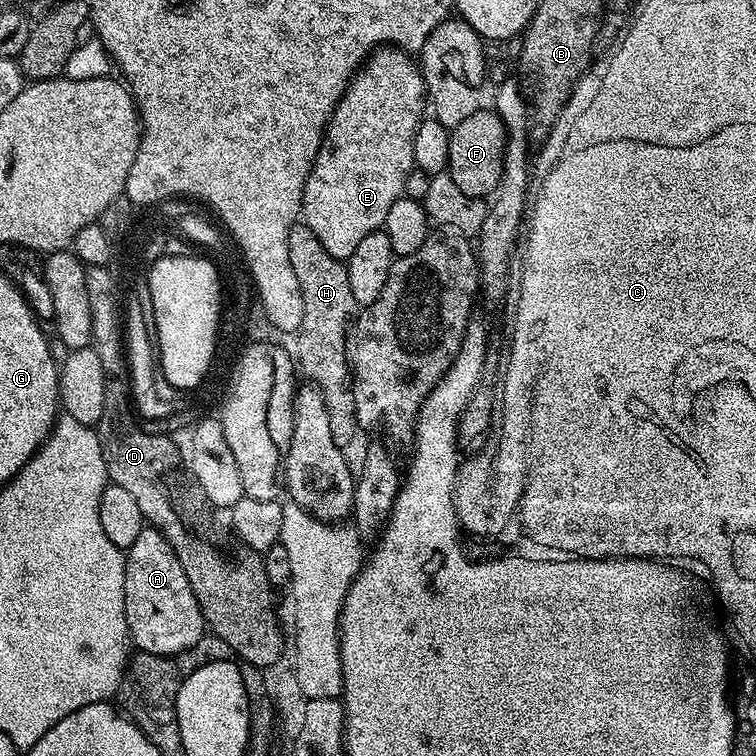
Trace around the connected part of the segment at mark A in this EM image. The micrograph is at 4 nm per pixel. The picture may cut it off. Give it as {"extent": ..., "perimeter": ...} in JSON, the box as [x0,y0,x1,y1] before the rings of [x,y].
{"extent":[124,526,205,657],"perimeter":[[[146,526],[134,538],[134,546],[126,549],[124,561],[124,609],[128,623],[128,635],[133,645],[137,644],[140,652],[149,652],[152,656],[179,657],[187,648],[193,648],[205,635],[204,615],[198,606],[198,598],[190,590],[190,582],[186,582],[186,570],[182,562],[178,562],[178,554],[170,546],[168,539],[158,528]]]}

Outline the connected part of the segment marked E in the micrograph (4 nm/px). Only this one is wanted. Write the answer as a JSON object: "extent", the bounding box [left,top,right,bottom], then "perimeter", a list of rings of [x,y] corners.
{"extent":[300,46,425,262],"perimeter":[[[381,46],[360,65],[324,129],[324,141],[306,178],[300,207],[302,222],[314,230],[326,254],[347,262],[366,234],[383,229],[390,206],[394,206],[394,202],[404,195],[406,178],[412,173],[414,134],[425,112],[424,74],[409,53]]]}

